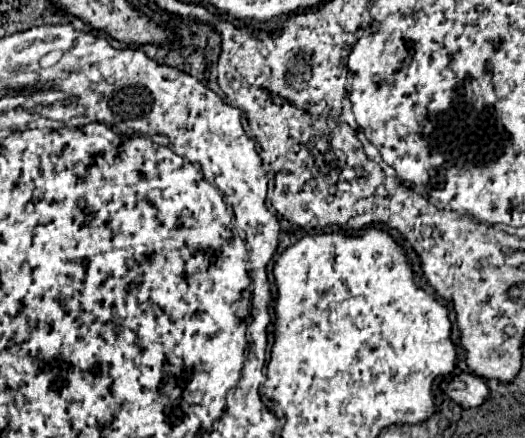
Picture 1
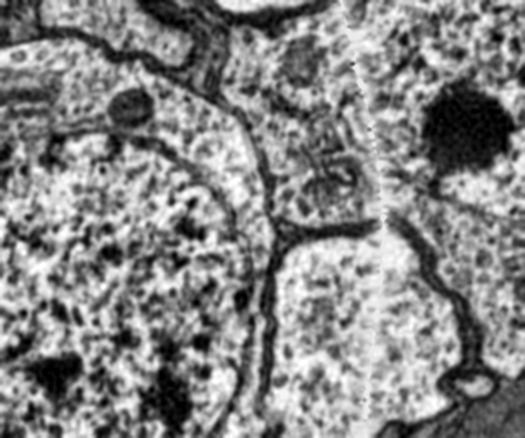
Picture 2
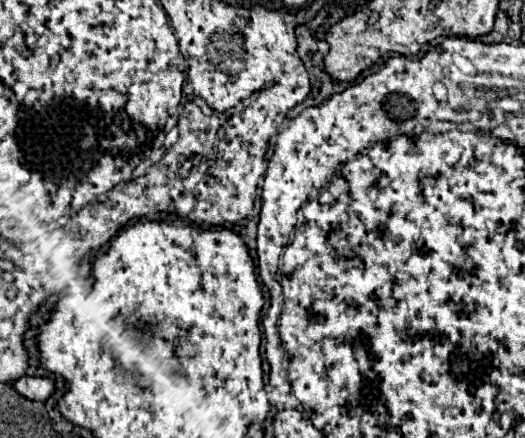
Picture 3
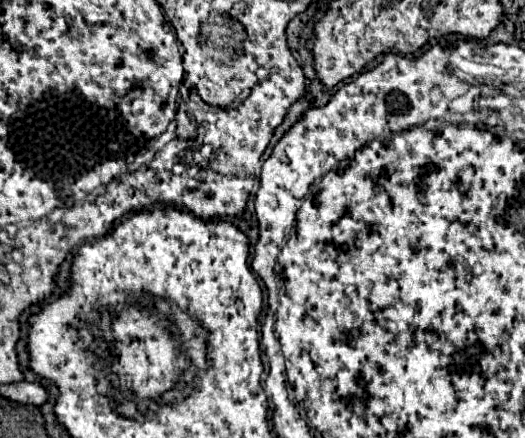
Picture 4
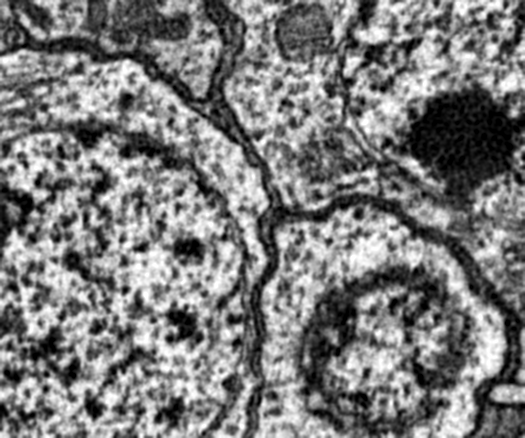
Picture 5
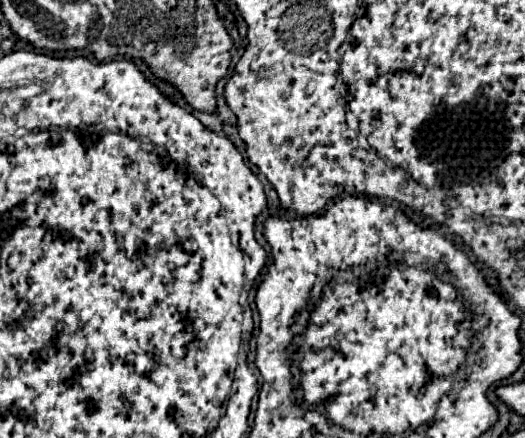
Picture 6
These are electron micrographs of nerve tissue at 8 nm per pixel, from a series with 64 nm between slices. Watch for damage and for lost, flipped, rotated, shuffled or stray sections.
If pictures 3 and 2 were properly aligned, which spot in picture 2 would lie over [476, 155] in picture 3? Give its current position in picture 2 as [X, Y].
[52, 157]

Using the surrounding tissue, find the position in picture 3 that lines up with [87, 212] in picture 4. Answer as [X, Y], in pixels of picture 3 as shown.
[91, 216]

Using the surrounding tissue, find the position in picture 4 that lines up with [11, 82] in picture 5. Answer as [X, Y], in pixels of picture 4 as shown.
[513, 82]

